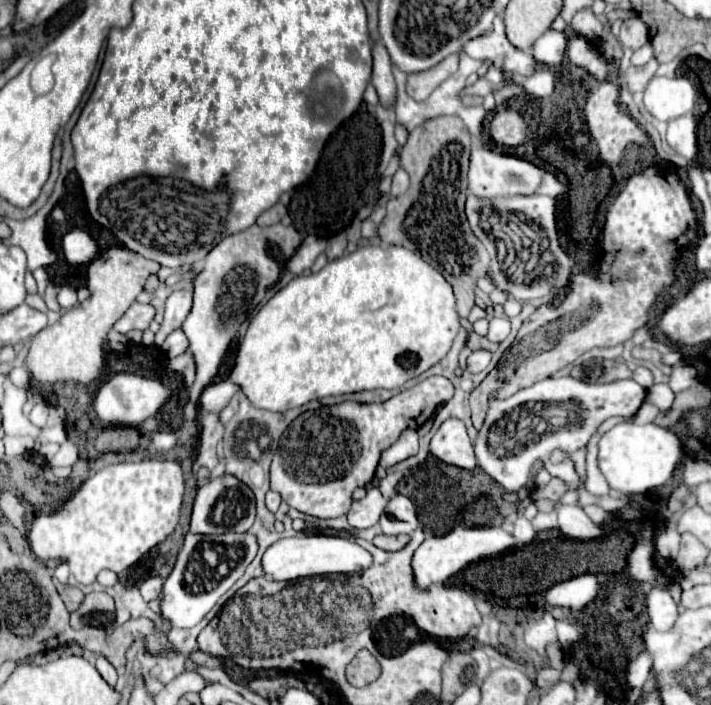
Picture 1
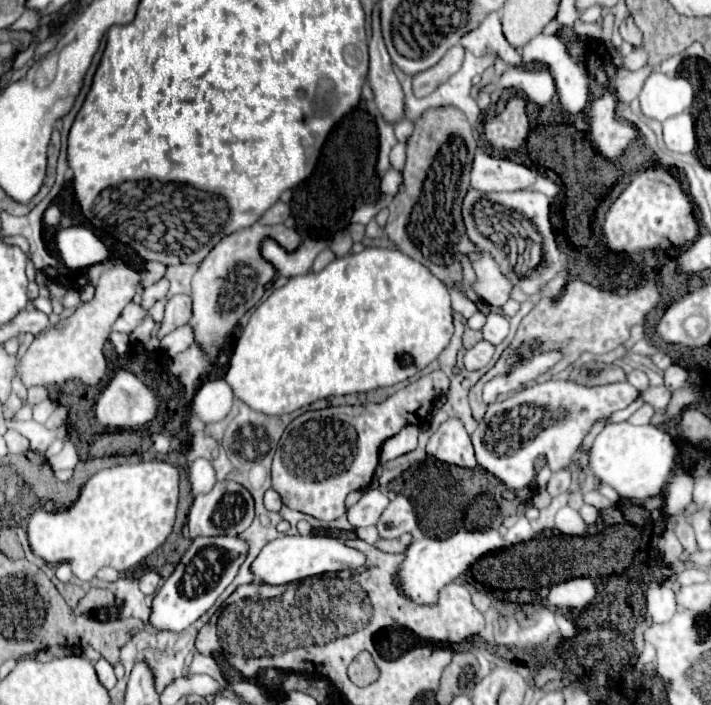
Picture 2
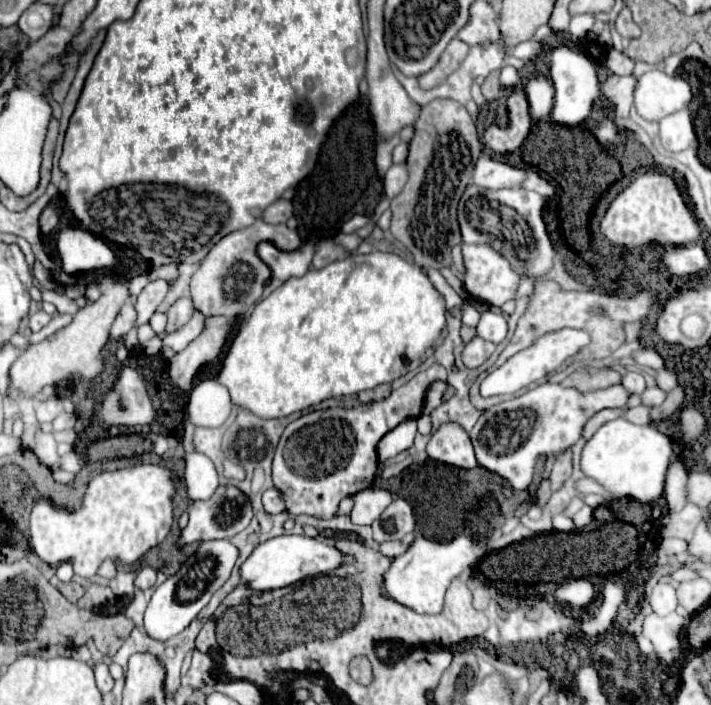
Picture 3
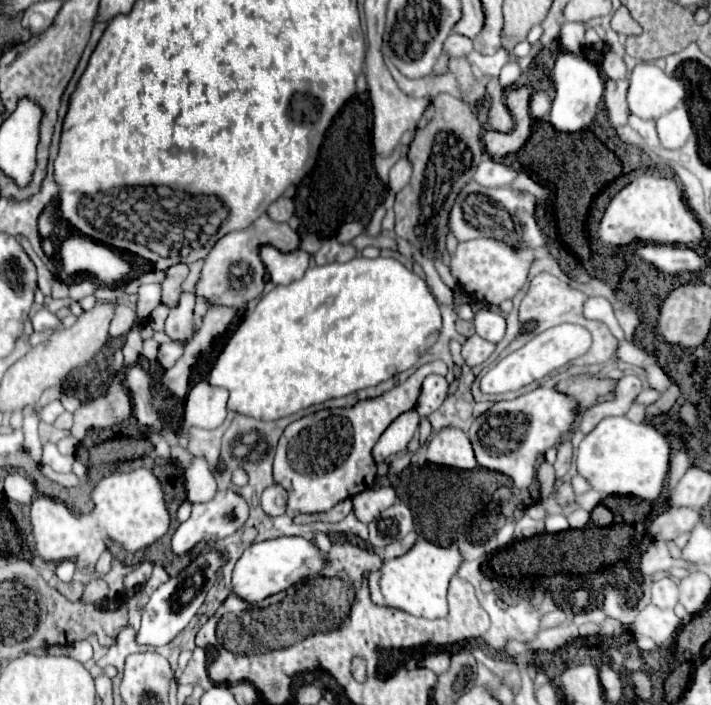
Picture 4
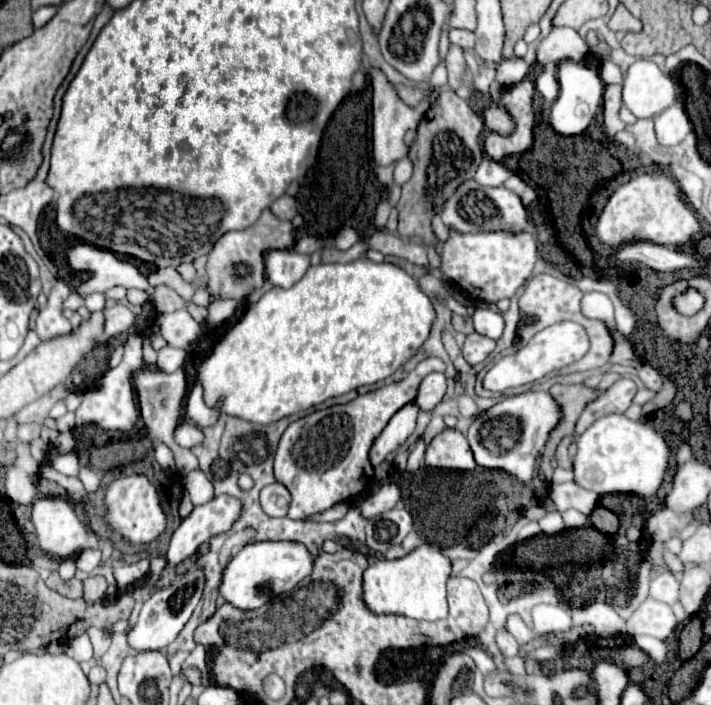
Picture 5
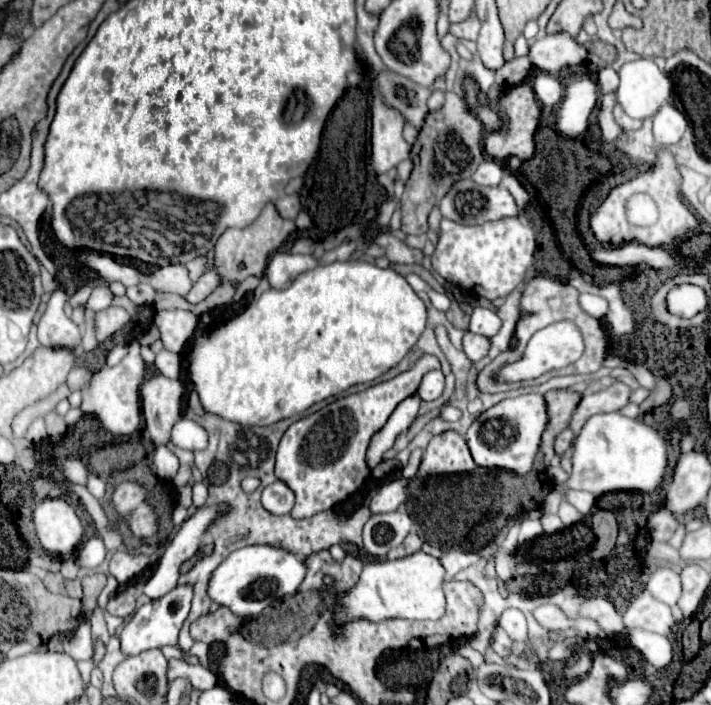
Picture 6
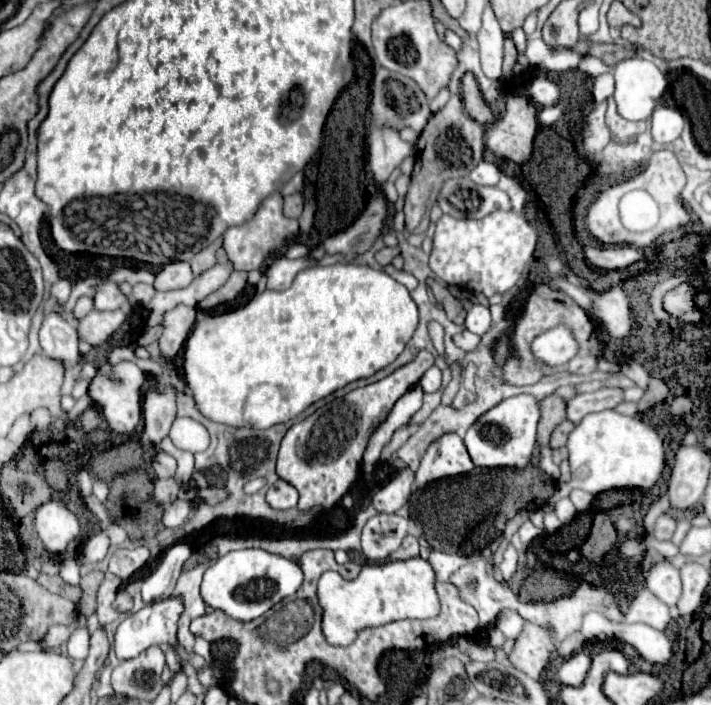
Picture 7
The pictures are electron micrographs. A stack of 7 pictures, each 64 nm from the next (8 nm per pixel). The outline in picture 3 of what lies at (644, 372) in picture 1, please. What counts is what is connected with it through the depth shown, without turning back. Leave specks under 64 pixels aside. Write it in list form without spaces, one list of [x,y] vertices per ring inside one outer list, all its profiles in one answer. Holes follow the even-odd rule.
[[[628,372],[628,374],[622,376],[622,386],[626,388],[626,392],[630,396],[634,396],[634,394],[642,394],[644,392],[646,380],[644,380],[644,376],[640,372]]]

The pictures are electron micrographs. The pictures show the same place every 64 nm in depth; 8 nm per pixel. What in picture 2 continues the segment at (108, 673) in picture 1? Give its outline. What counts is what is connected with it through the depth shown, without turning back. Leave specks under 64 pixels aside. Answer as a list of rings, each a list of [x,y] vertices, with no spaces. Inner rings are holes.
[[[100,658],[96,664],[96,674],[98,674],[98,680],[104,688],[114,688],[116,684],[116,676],[114,676],[114,670],[112,670],[112,664],[106,662],[104,658]]]

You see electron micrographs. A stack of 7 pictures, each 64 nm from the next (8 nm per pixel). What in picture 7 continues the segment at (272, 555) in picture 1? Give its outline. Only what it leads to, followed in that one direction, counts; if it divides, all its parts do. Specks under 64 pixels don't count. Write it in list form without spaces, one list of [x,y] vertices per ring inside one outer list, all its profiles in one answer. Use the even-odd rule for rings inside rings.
[[[236,550],[228,552],[214,560],[214,564],[204,572],[200,596],[206,606],[214,610],[222,610],[234,620],[250,622],[266,614],[274,604],[282,598],[292,596],[302,584],[302,572],[290,558],[272,556],[270,552],[252,550]]]

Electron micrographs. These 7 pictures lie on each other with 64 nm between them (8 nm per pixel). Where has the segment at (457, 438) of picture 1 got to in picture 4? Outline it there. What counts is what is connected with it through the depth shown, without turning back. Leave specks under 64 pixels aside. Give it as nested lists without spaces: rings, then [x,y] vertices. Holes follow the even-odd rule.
[[[452,426],[440,430],[428,442],[426,460],[432,464],[460,468],[460,470],[472,470],[478,466],[468,436],[460,428],[452,428]]]

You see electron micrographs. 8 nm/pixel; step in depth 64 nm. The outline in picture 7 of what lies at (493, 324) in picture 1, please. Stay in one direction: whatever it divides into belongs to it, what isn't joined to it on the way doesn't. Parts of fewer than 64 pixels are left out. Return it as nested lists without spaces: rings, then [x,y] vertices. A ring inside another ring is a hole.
[[[474,304],[474,306],[468,310],[468,314],[466,314],[464,326],[466,326],[470,332],[482,336],[484,332],[488,332],[490,322],[492,322],[490,310],[488,310],[486,306],[482,306],[482,304]]]

